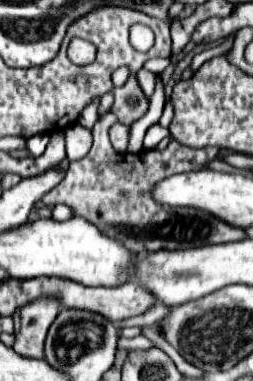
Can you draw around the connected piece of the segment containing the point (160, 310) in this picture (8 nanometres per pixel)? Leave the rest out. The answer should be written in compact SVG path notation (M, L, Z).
M158 303L142 315L113 322L115 327L153 326L169 314L170 308Z

